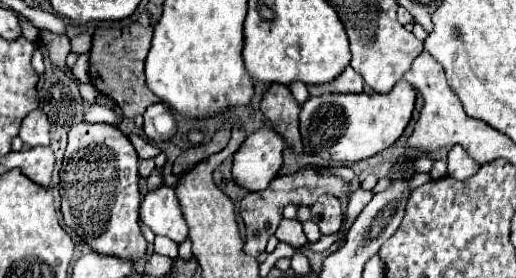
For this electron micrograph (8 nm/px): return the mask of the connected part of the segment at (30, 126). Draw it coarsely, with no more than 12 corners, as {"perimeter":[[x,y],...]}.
{"perimeter":[[40,108],[22,120],[26,146],[50,144],[50,122]]}

